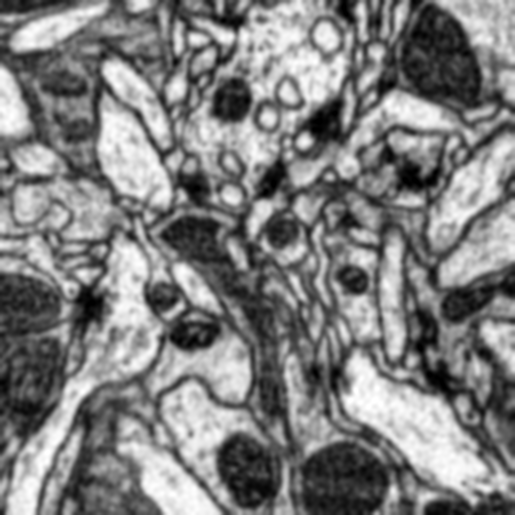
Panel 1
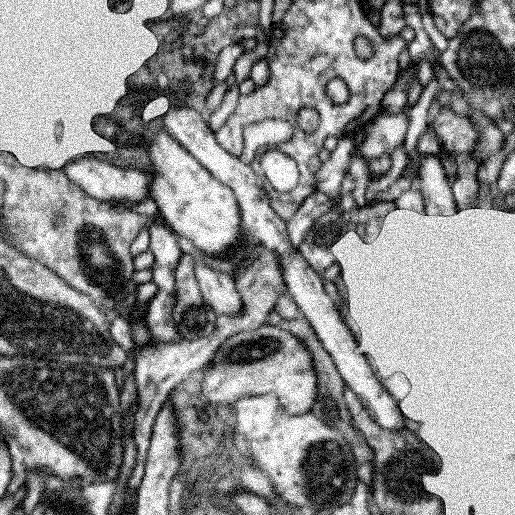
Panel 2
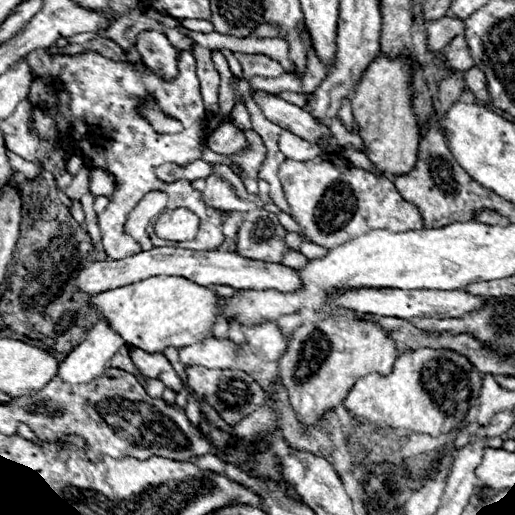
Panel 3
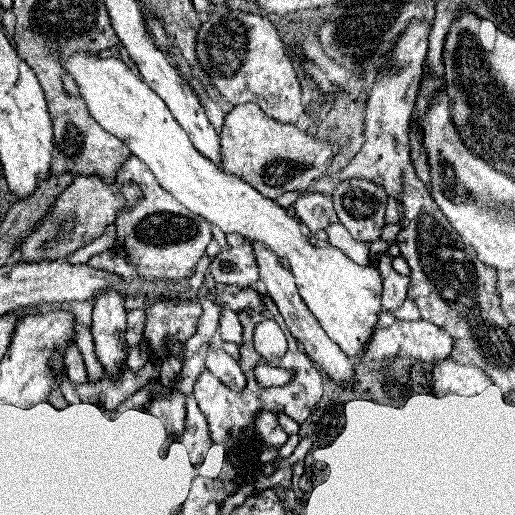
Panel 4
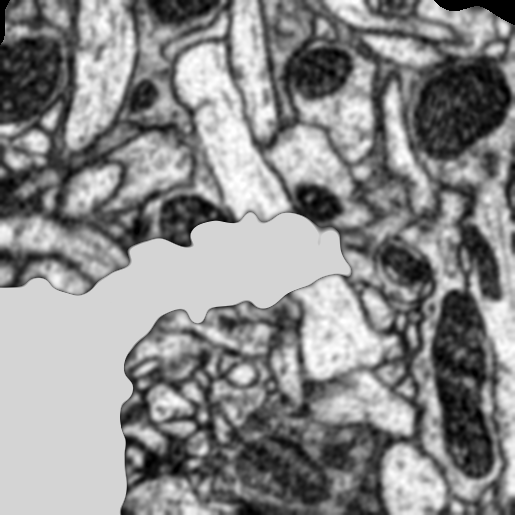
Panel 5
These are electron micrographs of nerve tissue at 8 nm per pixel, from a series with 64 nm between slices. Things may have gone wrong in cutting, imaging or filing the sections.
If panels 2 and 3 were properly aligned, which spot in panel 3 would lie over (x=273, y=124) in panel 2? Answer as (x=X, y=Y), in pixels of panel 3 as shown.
(x=143, y=203)

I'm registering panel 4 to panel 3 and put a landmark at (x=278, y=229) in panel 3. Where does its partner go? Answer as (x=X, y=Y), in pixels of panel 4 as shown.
(x=215, y=257)

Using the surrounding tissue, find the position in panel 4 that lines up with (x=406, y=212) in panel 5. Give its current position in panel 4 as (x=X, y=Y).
(x=348, y=140)

